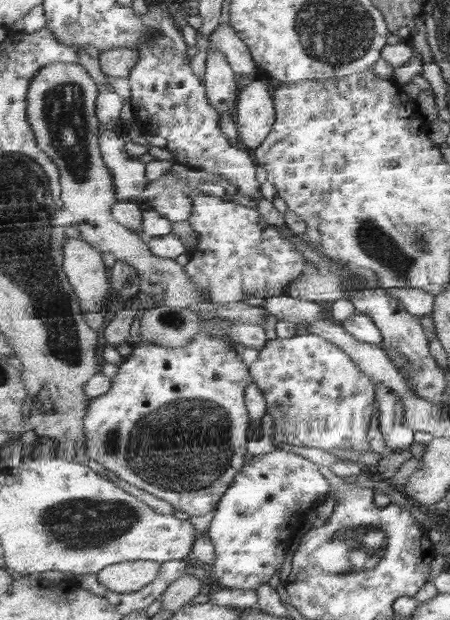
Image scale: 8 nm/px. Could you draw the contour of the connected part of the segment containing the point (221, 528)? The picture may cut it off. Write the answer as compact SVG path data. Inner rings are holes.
M279 448L248 460L220 499L208 529L216 546L216 563L211 568L215 583L223 588L256 591L270 583L270 579L282 569L296 538L302 537L302 527L308 515L320 507L330 493L330 482L322 475L320 466L302 455Z

